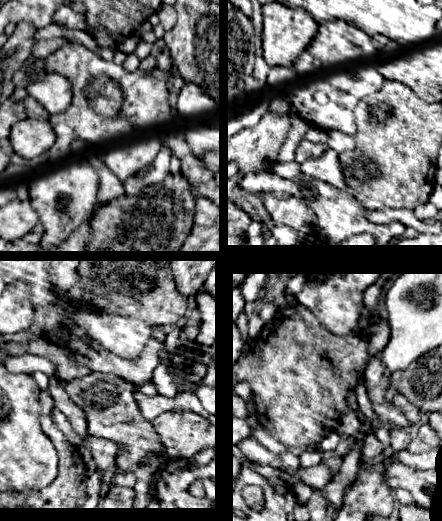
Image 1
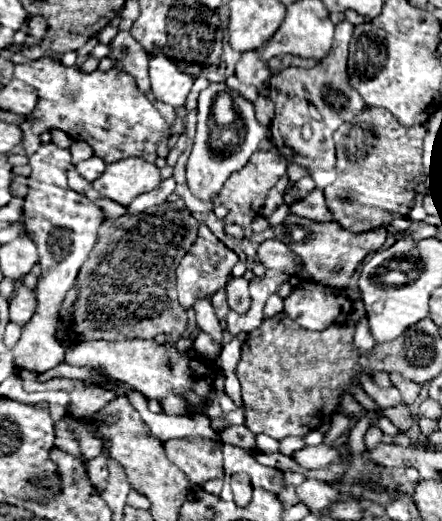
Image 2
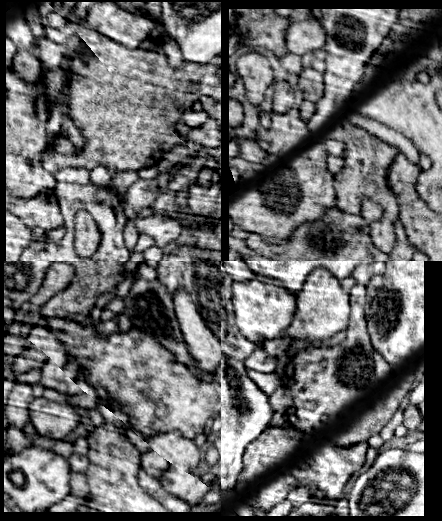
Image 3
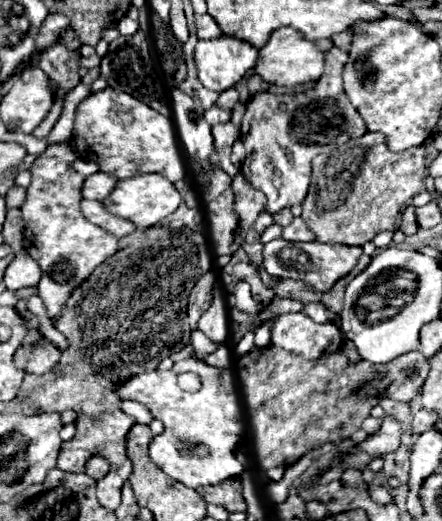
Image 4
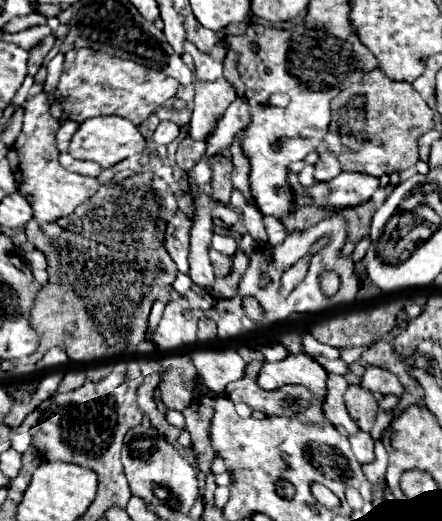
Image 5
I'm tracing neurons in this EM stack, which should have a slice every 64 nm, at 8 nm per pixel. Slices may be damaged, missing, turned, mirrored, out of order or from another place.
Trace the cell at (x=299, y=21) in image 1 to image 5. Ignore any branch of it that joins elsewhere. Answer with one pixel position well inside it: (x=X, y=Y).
(x=212, y=4)

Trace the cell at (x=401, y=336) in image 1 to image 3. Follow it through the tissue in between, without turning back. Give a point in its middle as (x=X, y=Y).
(x=202, y=34)

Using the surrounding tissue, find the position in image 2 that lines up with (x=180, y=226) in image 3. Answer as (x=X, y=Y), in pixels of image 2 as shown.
(x=344, y=495)

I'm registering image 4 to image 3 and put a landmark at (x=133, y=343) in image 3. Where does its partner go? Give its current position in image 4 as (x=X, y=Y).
(x=114, y=97)

